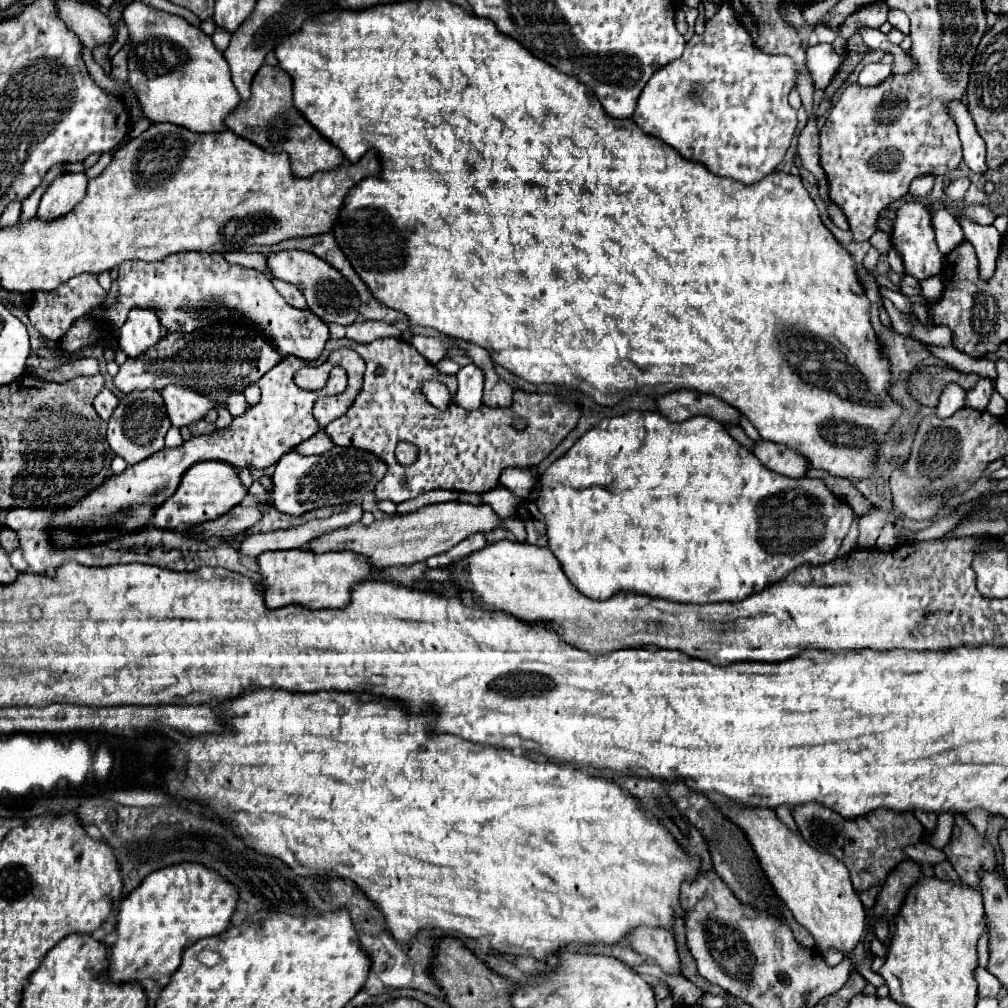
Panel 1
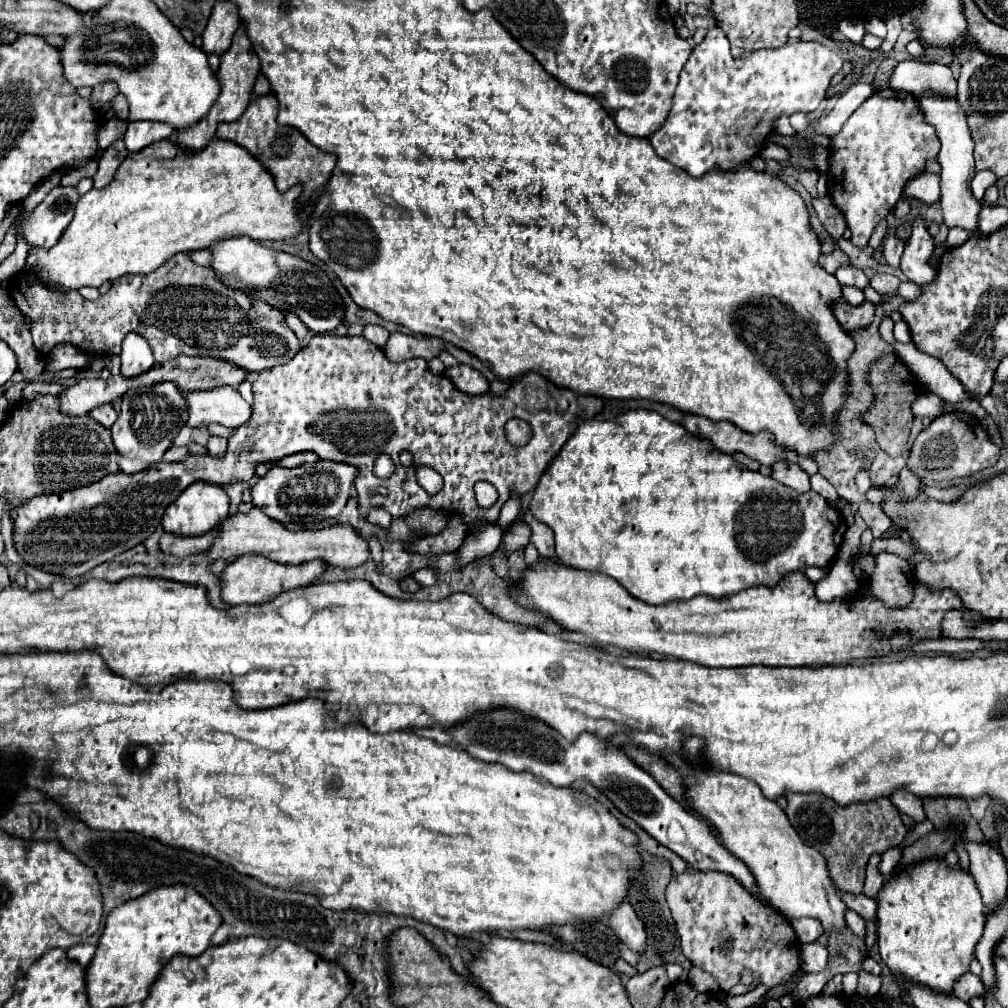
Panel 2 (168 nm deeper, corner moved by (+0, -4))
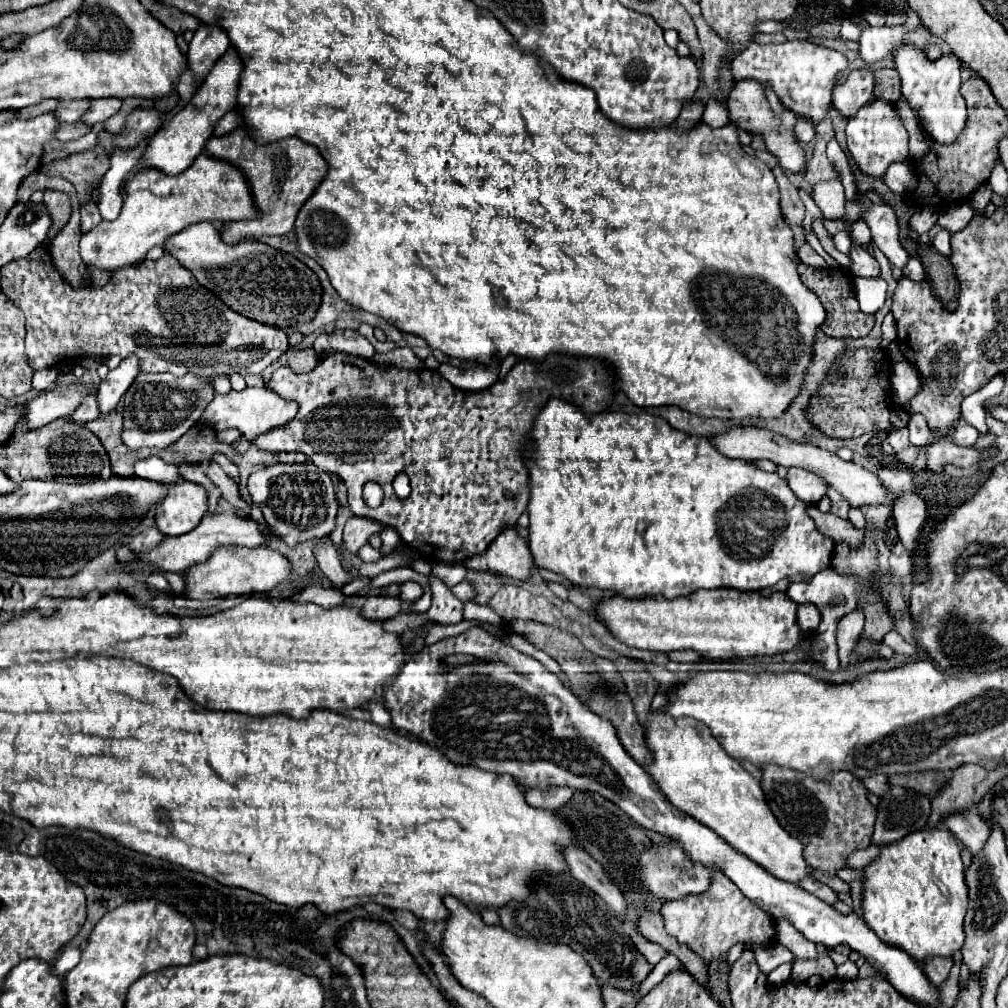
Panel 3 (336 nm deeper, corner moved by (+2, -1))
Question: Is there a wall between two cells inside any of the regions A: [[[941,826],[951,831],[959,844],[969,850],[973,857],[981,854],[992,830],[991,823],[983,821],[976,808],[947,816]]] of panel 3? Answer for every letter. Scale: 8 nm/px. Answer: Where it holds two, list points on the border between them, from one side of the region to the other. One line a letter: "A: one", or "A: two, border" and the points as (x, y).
A: one

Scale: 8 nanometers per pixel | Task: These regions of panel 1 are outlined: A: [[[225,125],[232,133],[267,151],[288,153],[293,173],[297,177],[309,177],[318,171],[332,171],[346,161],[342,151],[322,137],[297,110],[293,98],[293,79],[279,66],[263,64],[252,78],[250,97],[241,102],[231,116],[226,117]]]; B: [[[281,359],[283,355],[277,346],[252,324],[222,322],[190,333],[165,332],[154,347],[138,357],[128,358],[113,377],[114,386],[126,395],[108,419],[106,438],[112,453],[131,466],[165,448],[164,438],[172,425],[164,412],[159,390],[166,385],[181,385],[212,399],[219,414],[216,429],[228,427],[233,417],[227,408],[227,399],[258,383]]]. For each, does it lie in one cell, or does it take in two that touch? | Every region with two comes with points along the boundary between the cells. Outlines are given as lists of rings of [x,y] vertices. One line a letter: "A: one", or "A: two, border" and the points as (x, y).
A: one
B: two, border (158, 390), (132, 390), (125, 393)

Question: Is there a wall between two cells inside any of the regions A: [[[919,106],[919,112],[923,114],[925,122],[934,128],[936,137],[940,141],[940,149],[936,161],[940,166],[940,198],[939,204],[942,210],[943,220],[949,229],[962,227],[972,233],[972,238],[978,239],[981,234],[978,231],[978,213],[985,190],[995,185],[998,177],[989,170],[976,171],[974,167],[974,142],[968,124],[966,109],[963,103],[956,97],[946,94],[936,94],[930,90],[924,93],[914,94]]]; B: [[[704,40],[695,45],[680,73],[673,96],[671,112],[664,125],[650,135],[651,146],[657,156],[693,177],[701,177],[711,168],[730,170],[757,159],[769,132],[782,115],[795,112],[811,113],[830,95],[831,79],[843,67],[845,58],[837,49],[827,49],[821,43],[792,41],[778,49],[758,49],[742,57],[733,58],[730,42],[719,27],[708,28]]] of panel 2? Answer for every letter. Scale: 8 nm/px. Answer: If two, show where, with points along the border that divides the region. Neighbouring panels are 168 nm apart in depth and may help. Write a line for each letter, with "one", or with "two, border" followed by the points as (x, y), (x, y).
A: two, border (976, 171), (969, 185), (972, 194), (981, 203)
B: one

